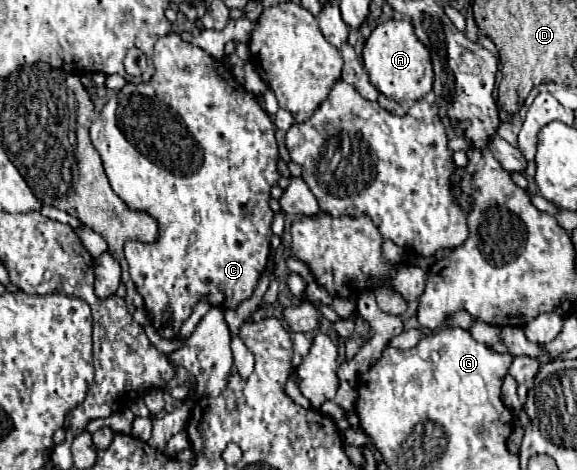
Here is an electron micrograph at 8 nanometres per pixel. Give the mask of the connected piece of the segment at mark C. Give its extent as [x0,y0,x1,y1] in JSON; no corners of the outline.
[90,32,280,330]

